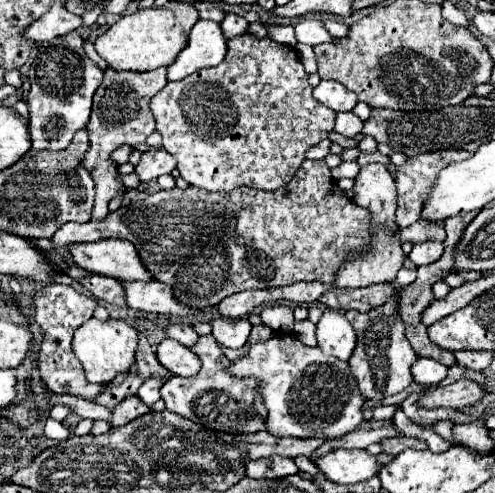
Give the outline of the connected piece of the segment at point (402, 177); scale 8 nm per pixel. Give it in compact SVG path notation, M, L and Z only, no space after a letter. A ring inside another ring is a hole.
M447 149L435 151L435 153L423 153L407 159L401 167L397 167L395 173L395 185L397 185L397 195L399 195L399 207L396 210L396 222L399 228L405 228L420 219L419 214L423 207L423 199L431 190L435 177L439 169L447 167L449 163L461 161L473 156L473 153L465 150Z

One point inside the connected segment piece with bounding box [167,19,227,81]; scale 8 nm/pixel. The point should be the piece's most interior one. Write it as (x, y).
(207, 47)

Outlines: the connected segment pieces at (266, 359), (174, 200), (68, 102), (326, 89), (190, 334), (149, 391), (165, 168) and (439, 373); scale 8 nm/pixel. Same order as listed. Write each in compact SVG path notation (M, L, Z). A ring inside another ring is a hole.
M293 333L275 335L269 341L253 345L251 351L243 359L233 361L229 365L229 373L235 377L255 377L261 383L259 395L263 397L263 401L269 409L267 429L269 429L269 433L275 433L279 437L337 439L337 437L343 437L345 433L353 431L363 421L361 405L365 401L355 385L355 377L353 377L349 365L345 361L339 361L337 357L331 357L331 355L327 355L327 363L325 363L325 353L319 347L303 345Z
M307 159L293 181L277 191L237 187L233 191L215 193L193 185L187 189L173 187L153 193L141 201L139 213L131 207L121 207L115 213L109 213L103 221L87 221L83 225L65 223L51 241L53 249L59 249L71 243L89 243L109 237L131 241L137 247L141 261L157 281L173 285L179 301L187 301L187 305L199 305L203 309L203 305L217 305L225 297L247 289L269 289L297 281L321 281L333 285L343 257L351 253L363 237L367 237L367 211L359 209L341 193L325 161ZM217 211L231 211L235 215L219 217Z
M77 31L57 37L51 43L39 43L37 57L29 67L31 91L27 95L29 105L29 133L33 151L49 149L63 151L73 139L73 133L83 129L91 113L91 97L99 87L103 71L85 55L83 39Z
M321 81L315 87L313 97L335 113L353 111L353 107L357 105L355 93L351 93L349 89L343 89L343 85L339 85L337 81Z
M175 323L175 325L169 325L167 327L167 335L179 343L183 343L185 347L193 347L199 339L199 335L195 333L195 329L187 323Z
M145 381L145 383L139 387L137 397L139 397L139 399L141 399L141 401L147 405L147 407L151 407L153 403L157 403L157 401L161 399L159 389L161 389L159 381Z
M147 149L141 155L141 161L135 167L135 173L139 177L139 183L147 183L153 181L161 175L173 173L177 161L173 155L169 155L165 149Z
M419 359L411 367L413 379L423 385L439 385L447 377L447 367L435 359Z

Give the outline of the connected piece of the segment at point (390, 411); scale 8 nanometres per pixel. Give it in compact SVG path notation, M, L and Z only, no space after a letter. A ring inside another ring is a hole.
M381 405L381 407L375 407L373 409L373 421L375 419L393 419L393 415L395 415L395 411L399 409L399 405Z

